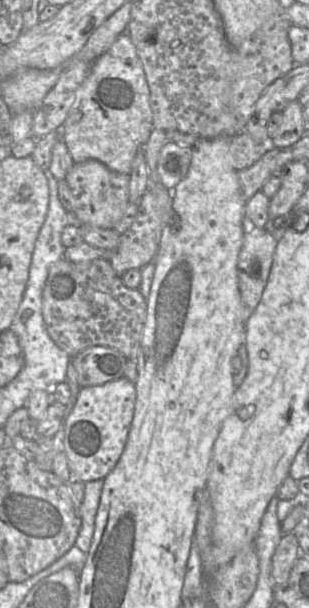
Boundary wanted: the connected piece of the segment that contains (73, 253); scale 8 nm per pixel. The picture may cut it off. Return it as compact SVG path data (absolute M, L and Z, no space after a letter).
M147 191L138 203L139 212L135 221L124 233L120 234L117 248L106 250L89 245L83 242L80 245L67 247L64 258L72 263L81 263L102 258L110 261L113 269L119 277L129 269L142 269L147 264L154 262L162 236L162 216L161 208L157 198L152 191Z

